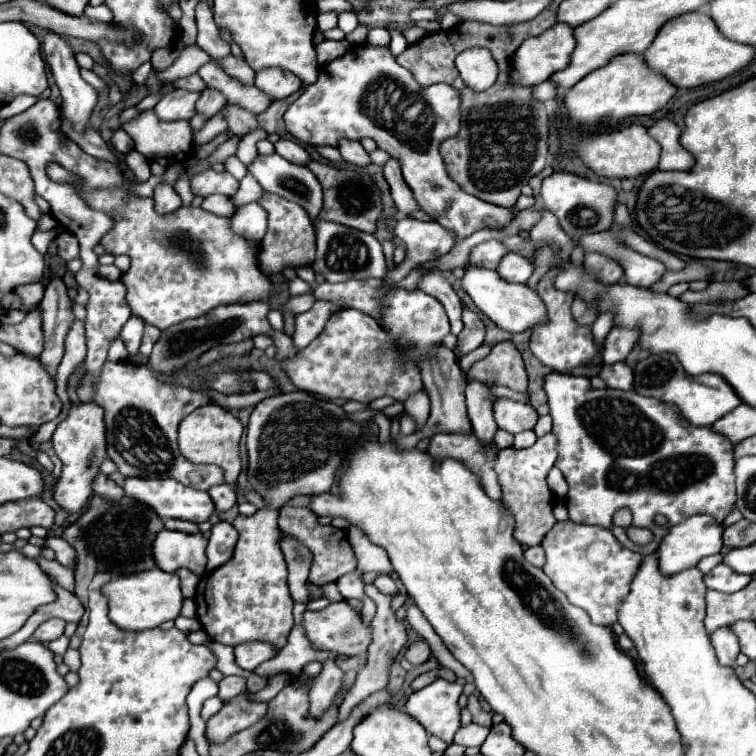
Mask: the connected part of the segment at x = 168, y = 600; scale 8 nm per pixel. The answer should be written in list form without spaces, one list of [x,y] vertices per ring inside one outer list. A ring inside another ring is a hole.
[[[159,568],[137,572],[133,576],[119,576],[105,584],[105,596],[109,598],[109,618],[123,630],[151,630],[167,620],[175,620],[181,614],[183,594],[177,574],[163,572]]]

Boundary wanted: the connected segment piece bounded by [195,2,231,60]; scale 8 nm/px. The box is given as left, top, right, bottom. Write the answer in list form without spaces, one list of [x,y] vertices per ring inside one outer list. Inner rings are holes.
[[[199,2],[195,6],[195,18],[197,18],[197,46],[203,48],[211,58],[221,60],[225,56],[231,54],[229,44],[221,38],[221,32],[217,28],[217,24],[213,22],[213,12],[209,2]]]

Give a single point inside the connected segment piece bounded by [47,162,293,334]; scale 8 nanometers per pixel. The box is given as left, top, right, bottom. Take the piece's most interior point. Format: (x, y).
(183, 264)

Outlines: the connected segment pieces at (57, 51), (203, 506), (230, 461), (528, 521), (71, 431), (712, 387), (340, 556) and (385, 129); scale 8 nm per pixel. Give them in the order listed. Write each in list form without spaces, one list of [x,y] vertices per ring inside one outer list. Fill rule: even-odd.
[[[54,32],[48,33],[43,40],[42,49],[45,58],[47,58],[47,64],[49,64],[49,68],[51,68],[53,80],[55,80],[55,84],[57,84],[59,90],[61,90],[61,98],[63,98],[61,116],[67,118],[67,120],[73,120],[73,126],[75,126],[75,128],[85,128],[85,124],[89,122],[91,110],[93,110],[95,104],[97,104],[97,92],[95,92],[95,88],[89,86],[89,84],[79,76],[79,66],[77,66],[77,62],[75,62],[75,52],[73,52],[73,48],[58,34]]]
[[[129,476],[129,478],[125,478],[123,490],[125,490],[127,496],[133,496],[135,500],[149,504],[161,518],[181,518],[181,520],[193,520],[195,524],[199,524],[199,522],[209,520],[209,516],[215,512],[213,500],[207,496],[207,492],[187,488],[183,484],[177,484],[177,480],[169,480],[169,478],[161,478],[161,480],[149,478],[149,480],[145,480],[145,478]]]
[[[207,404],[193,410],[179,426],[179,448],[187,456],[189,462],[195,464],[217,464],[225,468],[227,482],[235,482],[241,472],[241,456],[239,456],[239,440],[243,434],[243,424],[231,410],[221,408],[217,404]]]
[[[553,432],[541,436],[531,448],[505,448],[497,454],[495,472],[503,490],[503,502],[515,516],[515,540],[527,546],[541,544],[557,522],[553,516],[553,494],[547,486],[547,472],[557,460],[557,438]]]
[[[95,402],[71,406],[69,416],[53,432],[53,448],[63,462],[59,480],[53,486],[53,500],[69,514],[79,512],[93,494],[93,478],[99,474],[101,462],[107,458],[107,440],[105,440],[105,412]]]
[[[647,356],[635,366],[635,382],[633,390],[641,396],[653,396],[663,402],[671,402],[679,408],[681,416],[693,426],[711,426],[715,420],[731,412],[741,404],[733,390],[721,380],[721,376],[689,376],[675,356]]]
[[[283,506],[279,510],[279,528],[283,534],[291,534],[297,540],[301,540],[305,546],[311,548],[313,552],[313,568],[309,574],[309,580],[313,584],[329,584],[337,582],[343,574],[355,570],[355,554],[347,542],[347,534],[339,528],[333,526],[321,526],[317,522],[317,516],[309,508],[295,508],[295,506]]]
[[[357,44],[343,56],[331,60],[319,70],[317,82],[309,84],[305,92],[293,100],[293,104],[285,112],[285,124],[287,130],[299,138],[305,144],[331,144],[337,146],[339,140],[363,140],[373,138],[377,146],[385,152],[389,152],[399,164],[403,178],[407,186],[413,190],[415,198],[419,200],[423,212],[427,212],[435,222],[439,222],[443,228],[455,234],[455,244],[463,242],[473,232],[485,228],[485,218],[495,218],[499,226],[505,226],[511,222],[513,214],[507,208],[497,208],[493,204],[487,204],[467,192],[463,192],[447,174],[443,158],[439,154],[439,144],[451,136],[455,136],[461,128],[461,94],[459,90],[451,88],[445,82],[431,84],[431,86],[419,86],[413,78],[413,74],[399,66],[395,56],[391,54],[389,46],[371,46],[371,44]]]

